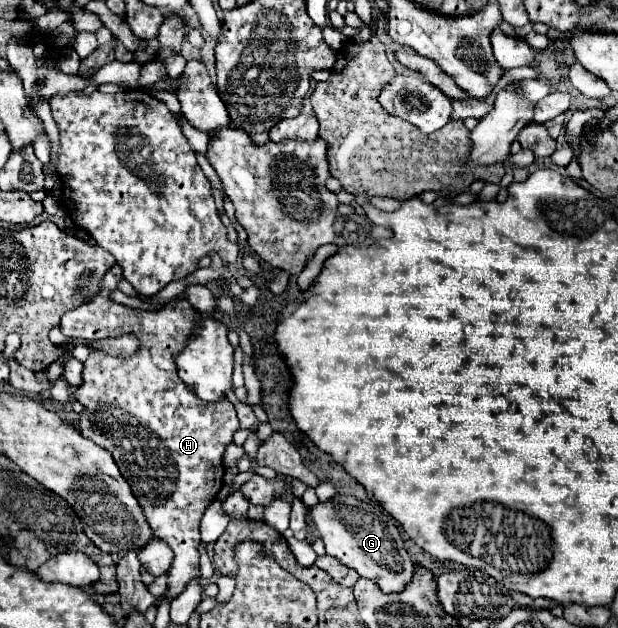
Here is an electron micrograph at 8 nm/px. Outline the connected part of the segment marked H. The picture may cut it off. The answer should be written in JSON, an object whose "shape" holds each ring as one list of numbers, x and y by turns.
{"shape":[[113,265,109,273,103,277,99,293,91,297,91,301,63,315,61,333,87,339,89,343,95,343,107,337,127,335,127,333,133,333,139,339,139,349,133,357,111,357,103,351,93,349,83,363,83,383,75,389,73,399,79,401,85,409,83,413,79,413,79,431,87,439,91,439,95,445,101,445,113,455,123,477,131,485,133,495,139,499,139,505,143,507,155,537,163,539,175,553,173,567,167,575,167,593,155,599,155,607,157,607,159,601,173,601,179,593,185,591,185,587,193,579,201,579,199,523,207,505,217,497,219,489,223,487,223,475,225,475,223,453,227,445,233,441,233,433,239,429,239,419,237,419,235,405,231,405,229,400,222,400,222,403,201,401,199,397,193,395,193,391,183,381,179,381,175,353,179,353,179,349,187,345,191,327,197,321,195,319,197,311,189,305,189,301,177,299,153,313,131,309,119,303,113,303,109,299,109,293,117,289,121,279,123,279,123,273,119,265]]}

